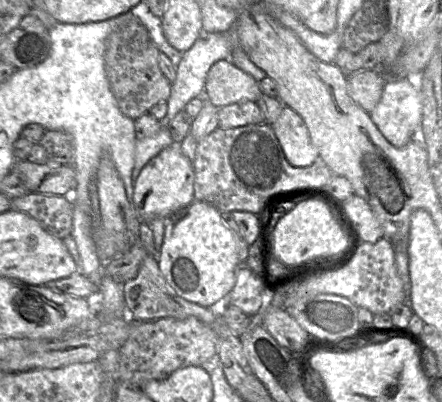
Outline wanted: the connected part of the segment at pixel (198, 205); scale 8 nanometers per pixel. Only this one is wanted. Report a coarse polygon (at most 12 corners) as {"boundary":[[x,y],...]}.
{"boundary":[[212,204],[165,217],[158,265],[216,308],[236,282],[234,235]]}

